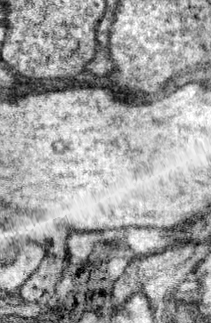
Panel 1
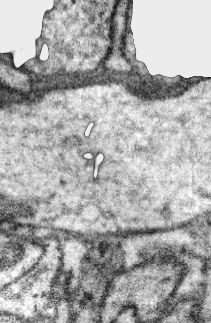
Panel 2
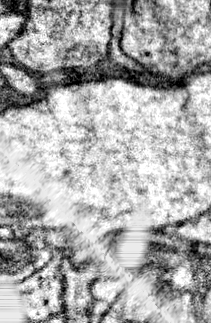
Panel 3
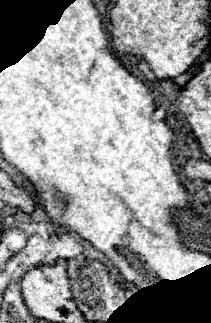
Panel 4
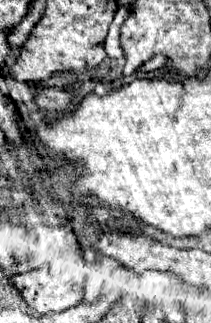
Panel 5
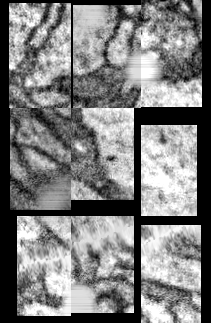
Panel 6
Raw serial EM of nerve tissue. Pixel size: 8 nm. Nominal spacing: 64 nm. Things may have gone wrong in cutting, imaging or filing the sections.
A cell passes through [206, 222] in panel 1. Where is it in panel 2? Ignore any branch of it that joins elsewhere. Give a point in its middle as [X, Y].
[148, 288]

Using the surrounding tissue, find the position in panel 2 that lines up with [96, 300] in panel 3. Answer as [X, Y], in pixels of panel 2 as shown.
[91, 296]

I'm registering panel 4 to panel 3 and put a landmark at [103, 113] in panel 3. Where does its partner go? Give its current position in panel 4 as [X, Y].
[137, 133]

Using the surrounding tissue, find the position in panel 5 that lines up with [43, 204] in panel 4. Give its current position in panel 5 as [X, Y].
[104, 234]

